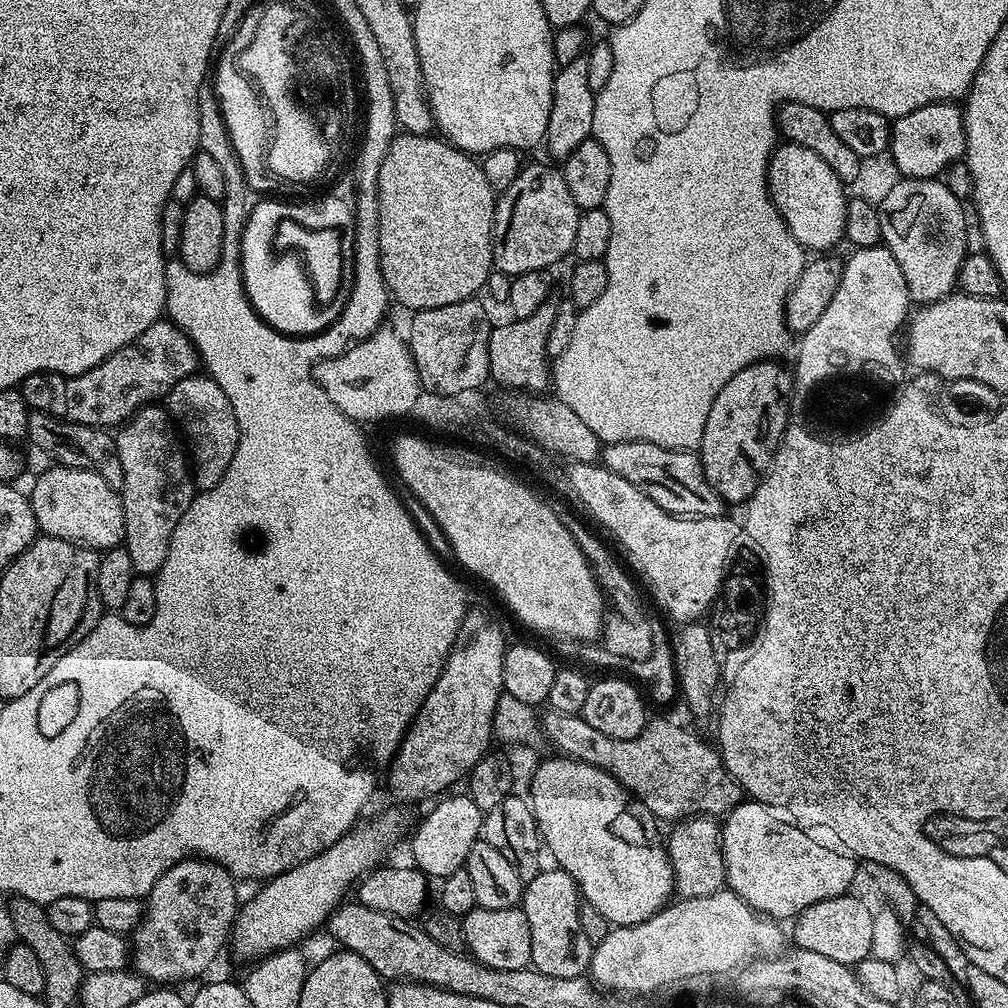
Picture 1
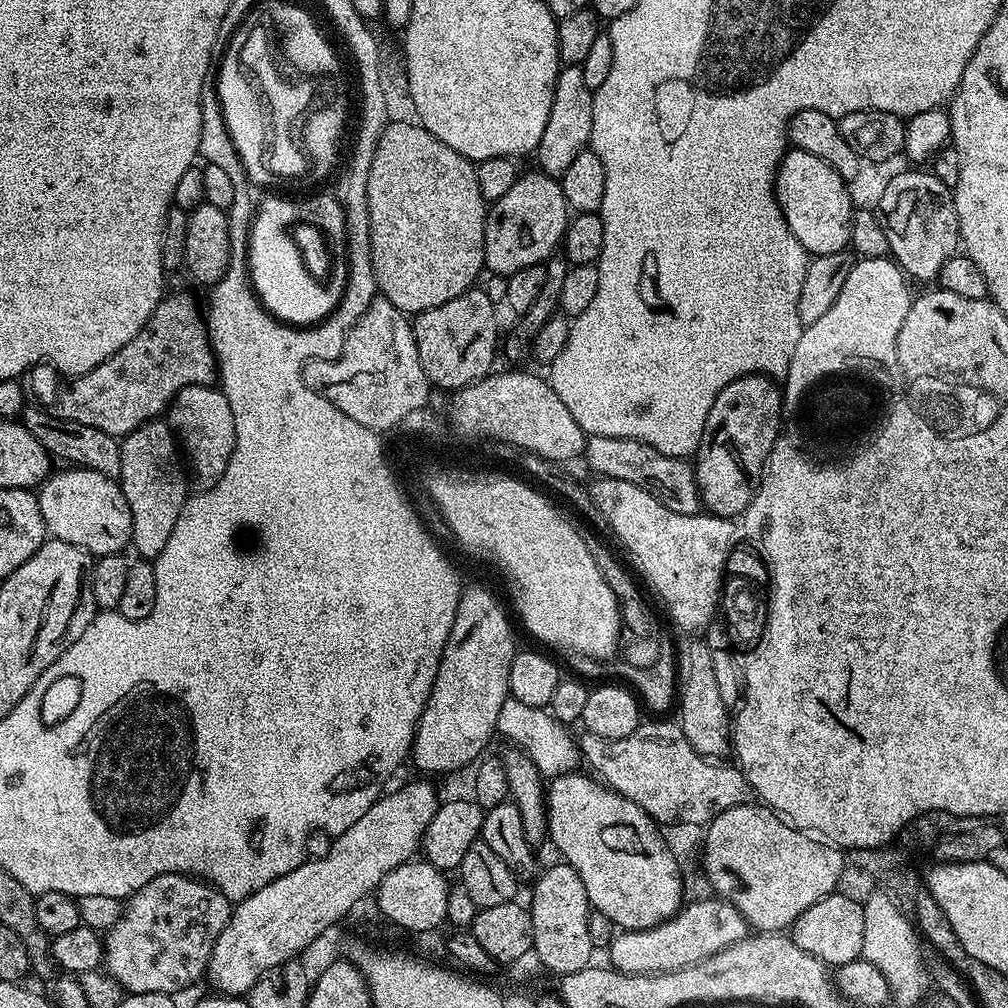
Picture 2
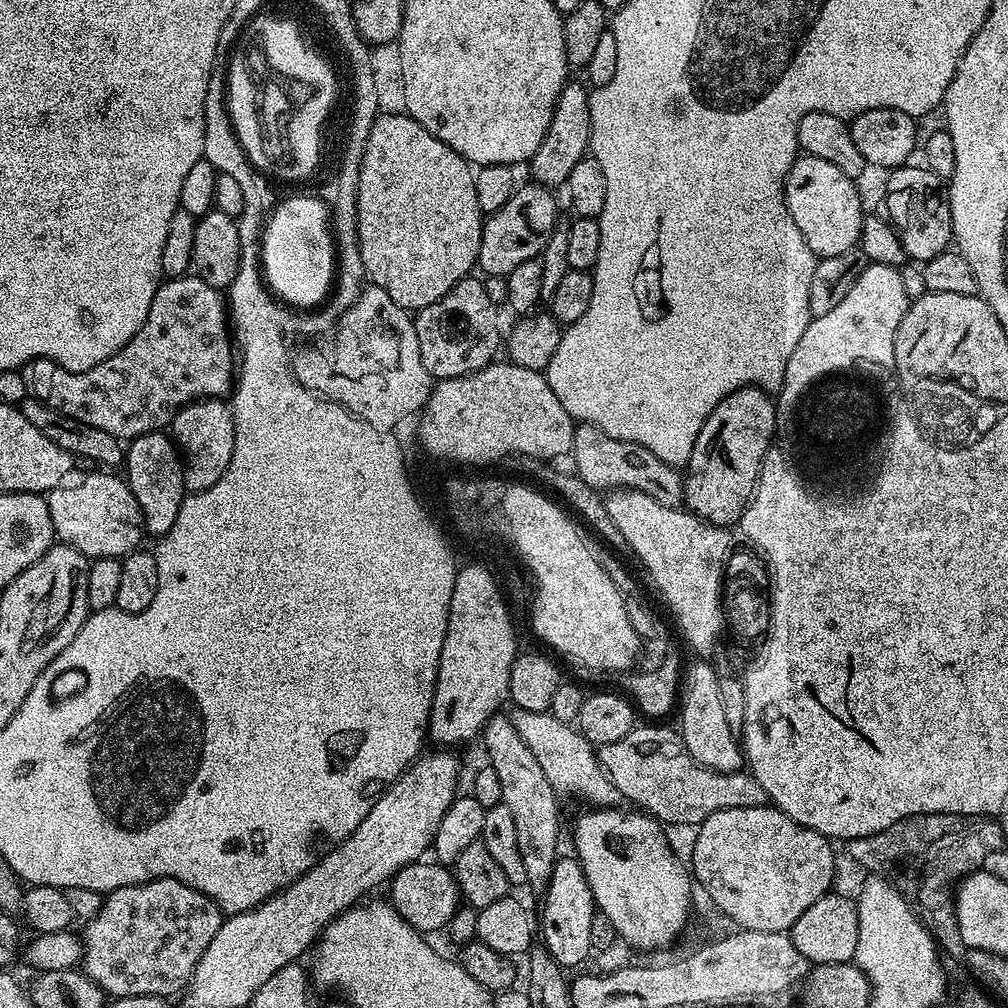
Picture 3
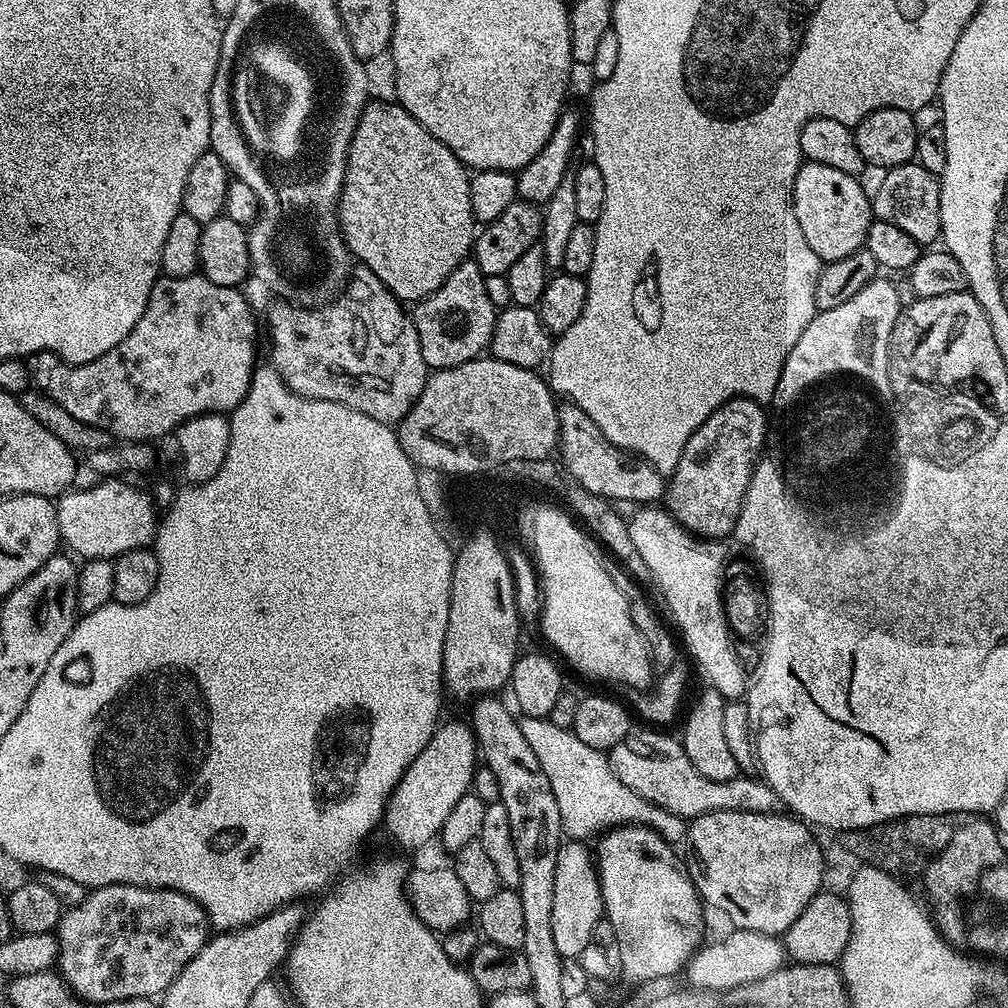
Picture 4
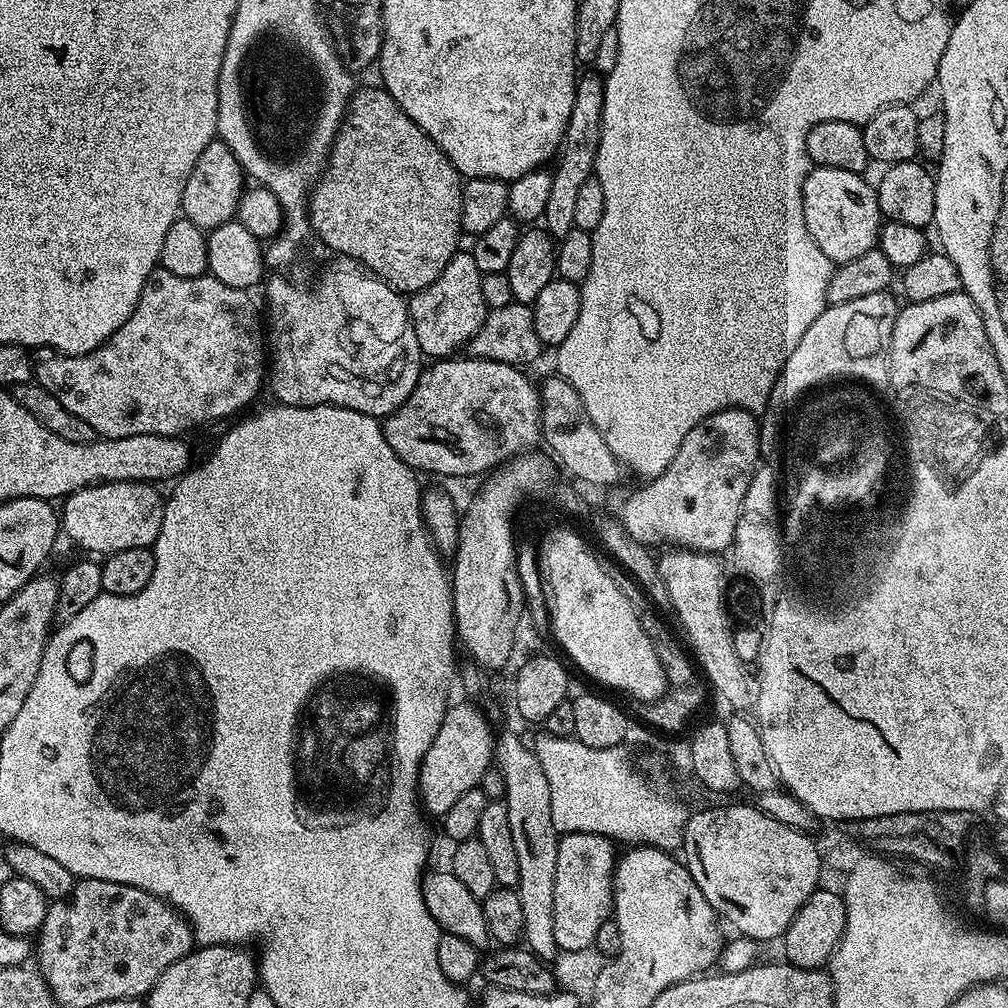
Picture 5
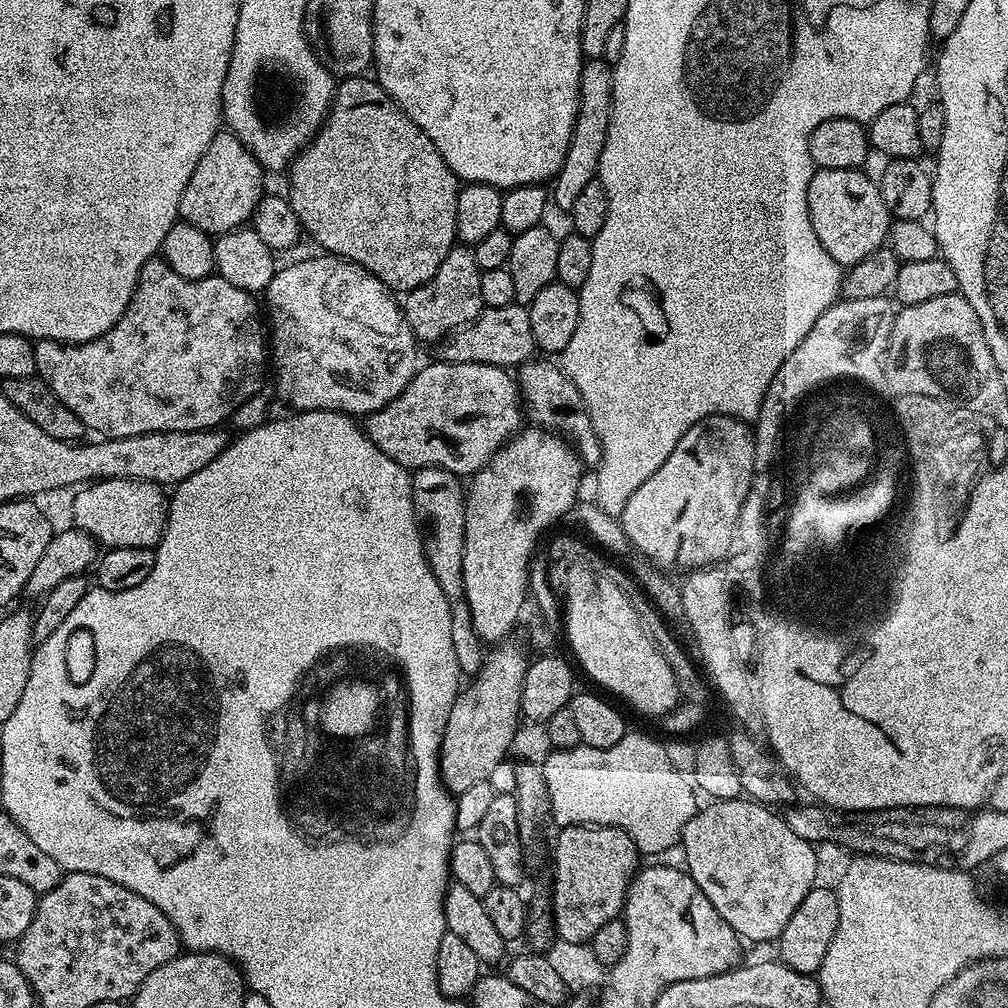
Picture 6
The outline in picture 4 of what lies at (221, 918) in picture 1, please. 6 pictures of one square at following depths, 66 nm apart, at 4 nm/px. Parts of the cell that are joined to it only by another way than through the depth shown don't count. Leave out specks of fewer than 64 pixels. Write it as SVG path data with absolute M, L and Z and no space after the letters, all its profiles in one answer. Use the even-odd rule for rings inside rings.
M111 884L93 888L76 908L68 908L54 929L60 944L58 971L89 1005L163 997L178 974L210 936L205 910L173 888Z

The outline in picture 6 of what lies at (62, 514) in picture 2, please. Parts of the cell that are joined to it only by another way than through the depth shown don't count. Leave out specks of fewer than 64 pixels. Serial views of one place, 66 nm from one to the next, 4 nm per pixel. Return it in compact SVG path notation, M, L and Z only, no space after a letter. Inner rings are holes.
M102 480L89 483L81 487L80 492L72 500L71 523L92 537L97 545L109 548L125 548L138 546L139 548L155 549L164 537L164 527L168 521L168 501L165 489L158 484L151 484L149 480Z

